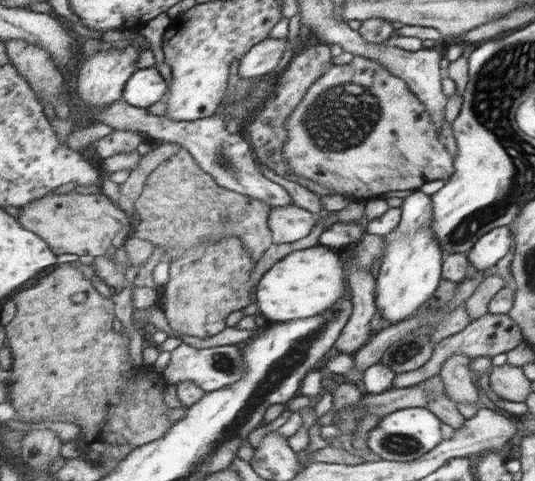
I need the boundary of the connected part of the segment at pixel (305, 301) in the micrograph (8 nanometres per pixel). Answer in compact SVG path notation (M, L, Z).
M316 244L277 261L261 277L255 294L261 314L269 323L279 323L321 315L341 301L345 290L345 263L329 247Z

